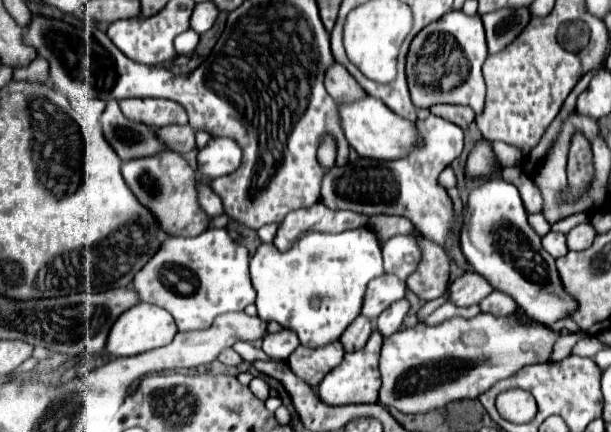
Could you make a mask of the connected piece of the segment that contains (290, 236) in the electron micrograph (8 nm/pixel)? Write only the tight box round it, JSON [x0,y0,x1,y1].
[274,203,368,251]

